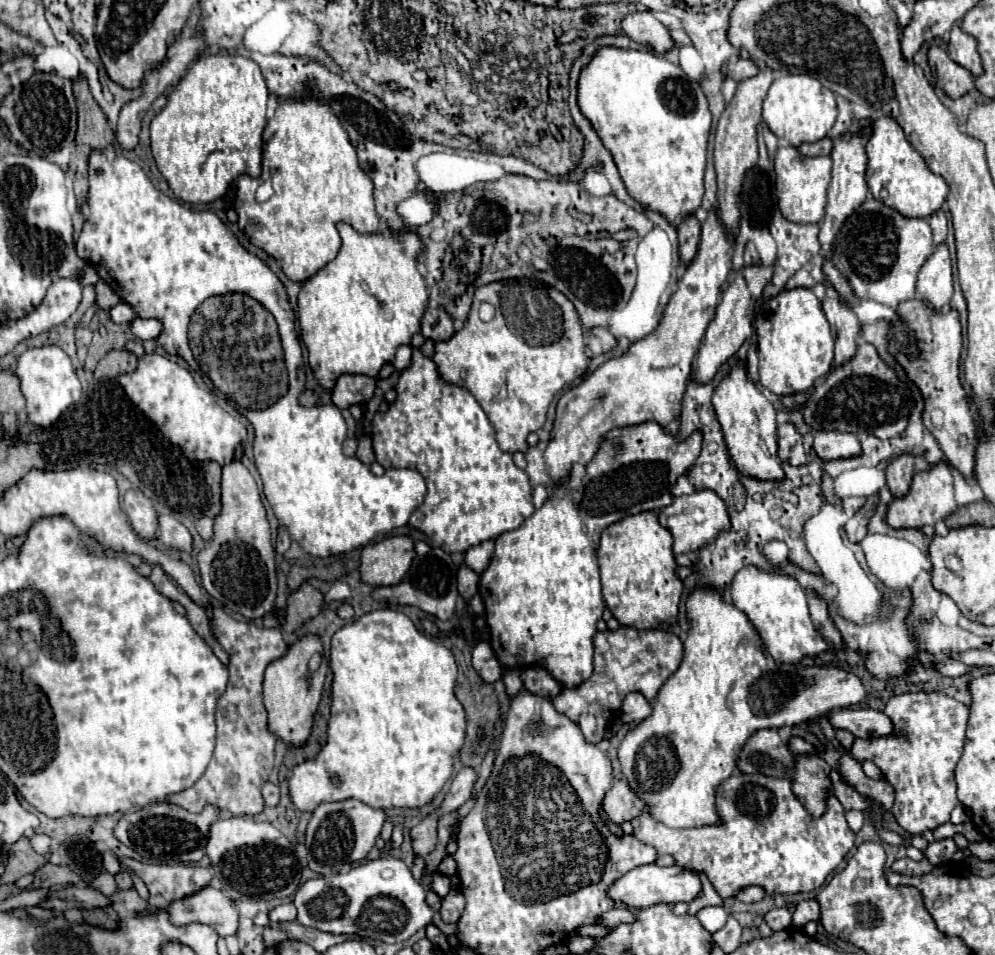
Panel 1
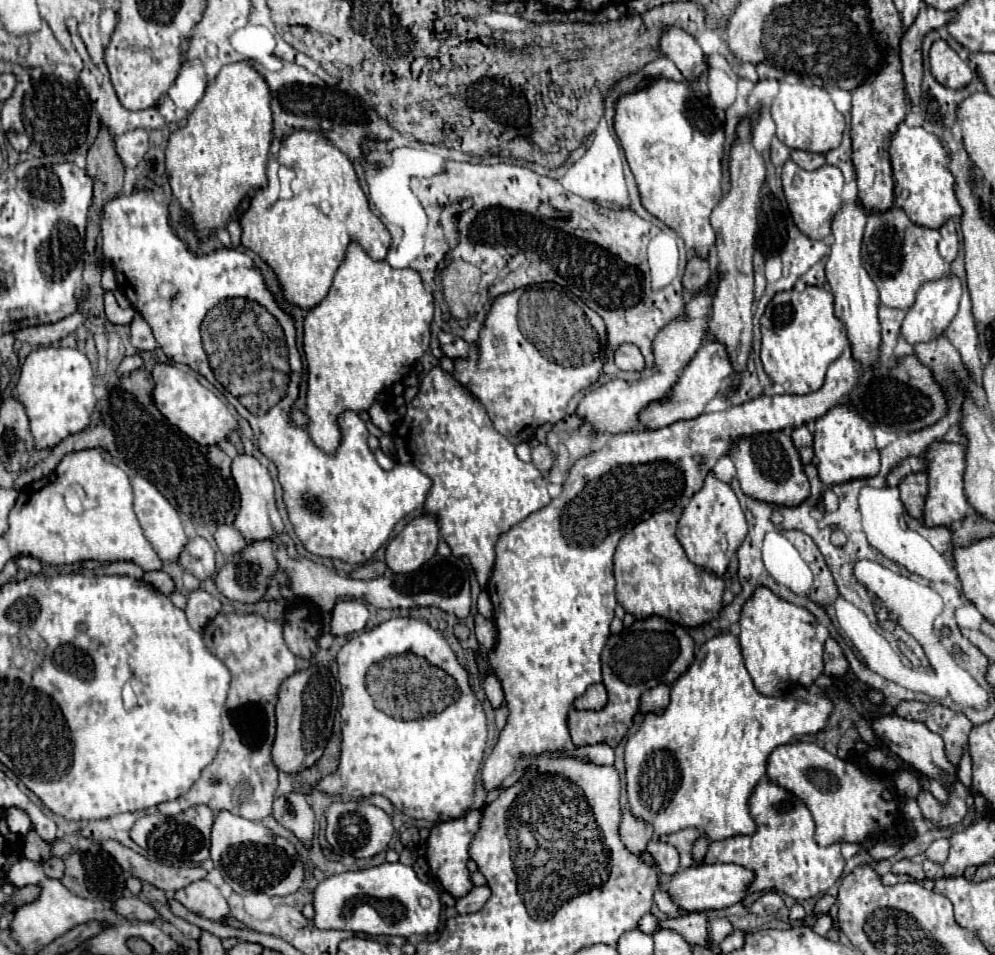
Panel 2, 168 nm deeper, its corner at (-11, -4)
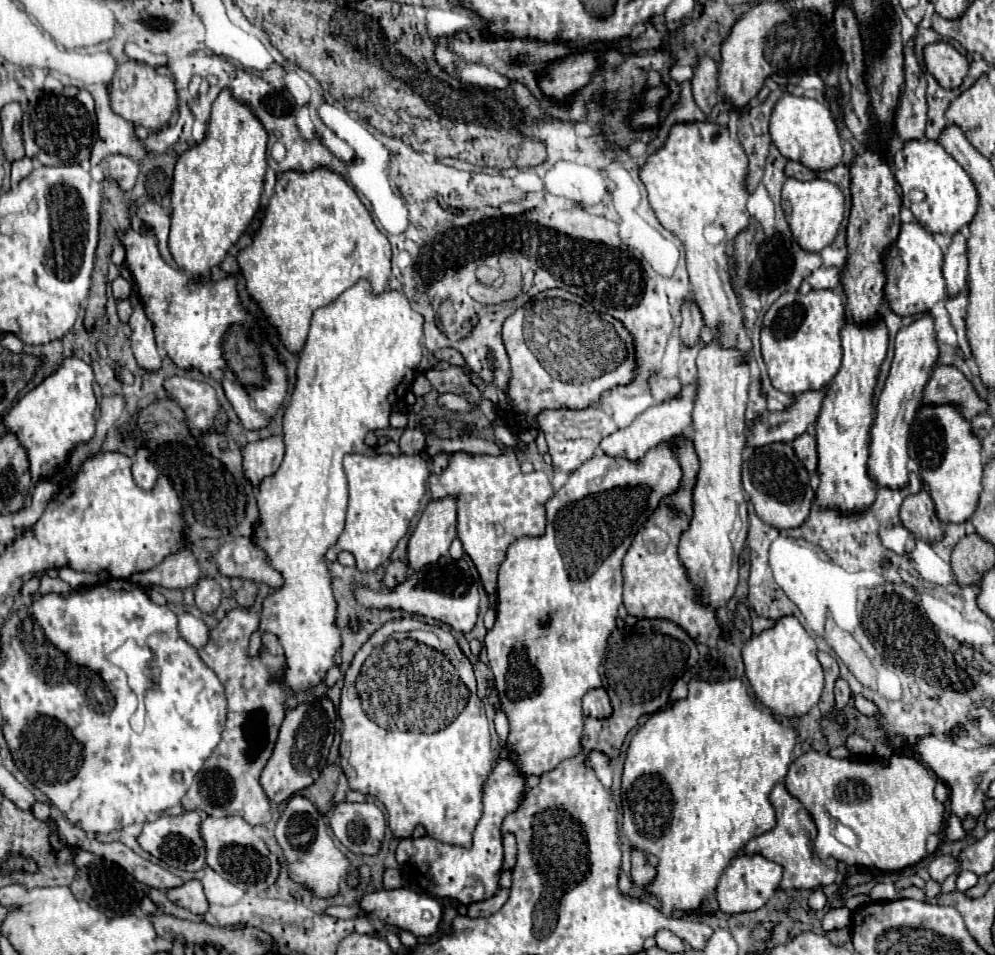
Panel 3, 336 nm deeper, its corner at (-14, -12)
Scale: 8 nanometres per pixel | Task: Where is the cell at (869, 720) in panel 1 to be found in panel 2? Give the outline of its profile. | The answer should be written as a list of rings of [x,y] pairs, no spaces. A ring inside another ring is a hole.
[[[897,714],[885,716],[885,718],[877,720],[877,722],[873,722],[871,726],[873,726],[873,730],[875,730],[875,734],[877,734],[877,738],[881,740],[883,746],[887,746],[891,752],[895,752],[907,764],[915,766],[927,778],[943,782],[949,790],[953,788],[955,778],[957,778],[957,766],[947,760],[945,744],[943,744],[943,738],[939,734],[931,732],[923,722],[911,722],[911,720],[905,720],[905,718],[897,716]]]

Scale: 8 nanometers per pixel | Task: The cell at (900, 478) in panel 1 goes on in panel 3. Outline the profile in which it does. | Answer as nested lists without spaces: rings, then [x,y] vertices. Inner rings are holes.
[[[920,490],[904,500],[900,508],[900,520],[906,524],[906,528],[910,528],[910,532],[922,536],[926,542],[942,538],[942,524],[936,518],[934,502],[928,490]]]

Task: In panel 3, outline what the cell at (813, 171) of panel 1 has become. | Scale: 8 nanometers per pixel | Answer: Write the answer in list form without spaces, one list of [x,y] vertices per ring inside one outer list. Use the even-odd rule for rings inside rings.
[[[788,178],[782,188],[782,208],[798,244],[808,252],[820,252],[822,248],[830,246],[838,234],[844,218],[844,194],[836,184],[822,178],[808,182]]]

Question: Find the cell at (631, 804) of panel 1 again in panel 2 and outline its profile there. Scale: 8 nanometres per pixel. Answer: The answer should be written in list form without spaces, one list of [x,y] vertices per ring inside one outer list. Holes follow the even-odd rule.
[[[625,812],[623,820],[621,820],[619,834],[621,834],[625,848],[639,856],[645,852],[649,840],[653,838],[653,828],[651,828],[651,824],[645,824],[645,822],[633,818],[631,812]]]

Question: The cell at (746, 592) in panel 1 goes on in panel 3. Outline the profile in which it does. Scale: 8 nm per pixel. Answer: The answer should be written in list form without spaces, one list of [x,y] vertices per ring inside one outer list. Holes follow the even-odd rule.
[[[782,616],[772,628],[754,634],[744,644],[742,658],[754,696],[774,714],[788,718],[802,716],[818,704],[824,688],[824,670],[818,662],[818,646],[796,616]]]

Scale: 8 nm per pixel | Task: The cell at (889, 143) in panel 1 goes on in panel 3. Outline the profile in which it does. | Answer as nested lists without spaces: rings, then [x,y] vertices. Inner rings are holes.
[[[928,138],[904,142],[904,146],[892,154],[892,172],[902,188],[904,206],[910,208],[914,218],[932,234],[940,232],[952,236],[974,218],[978,208],[976,188],[964,168],[942,148],[940,142]],[[910,190],[922,190],[926,194],[926,204],[910,204]]]

